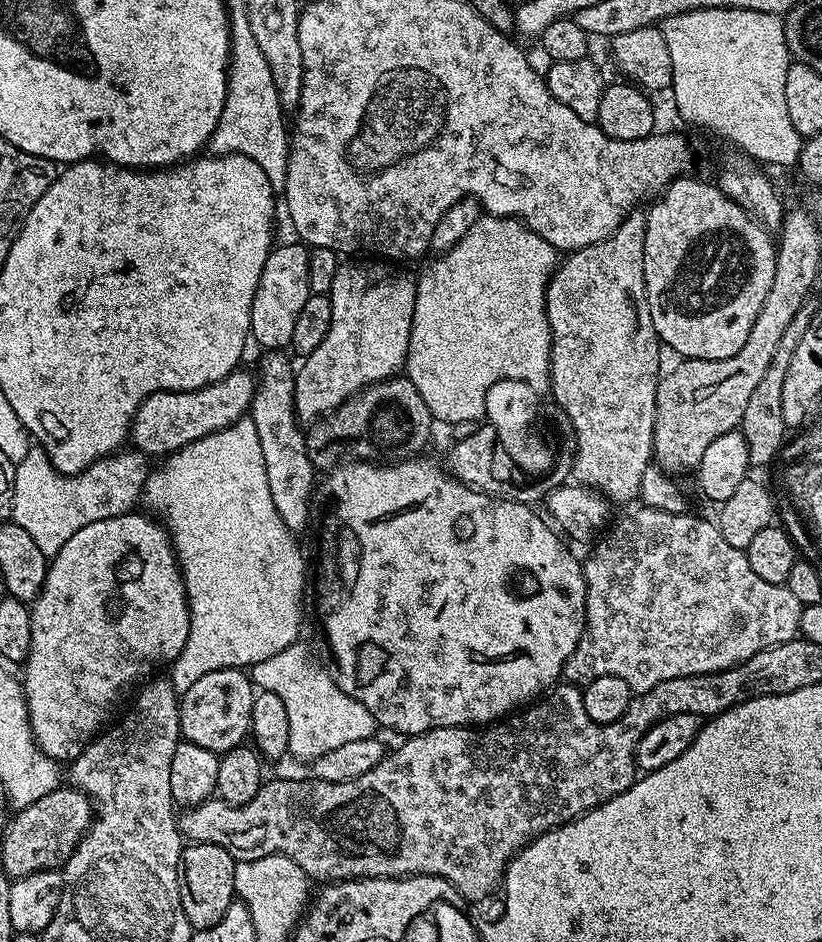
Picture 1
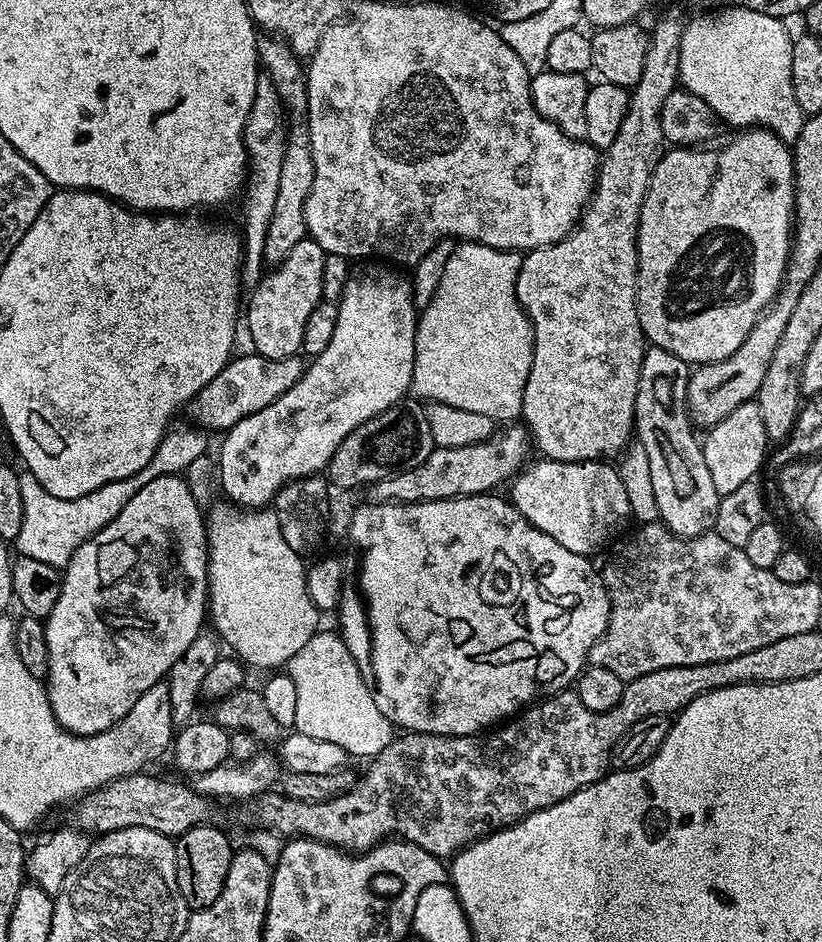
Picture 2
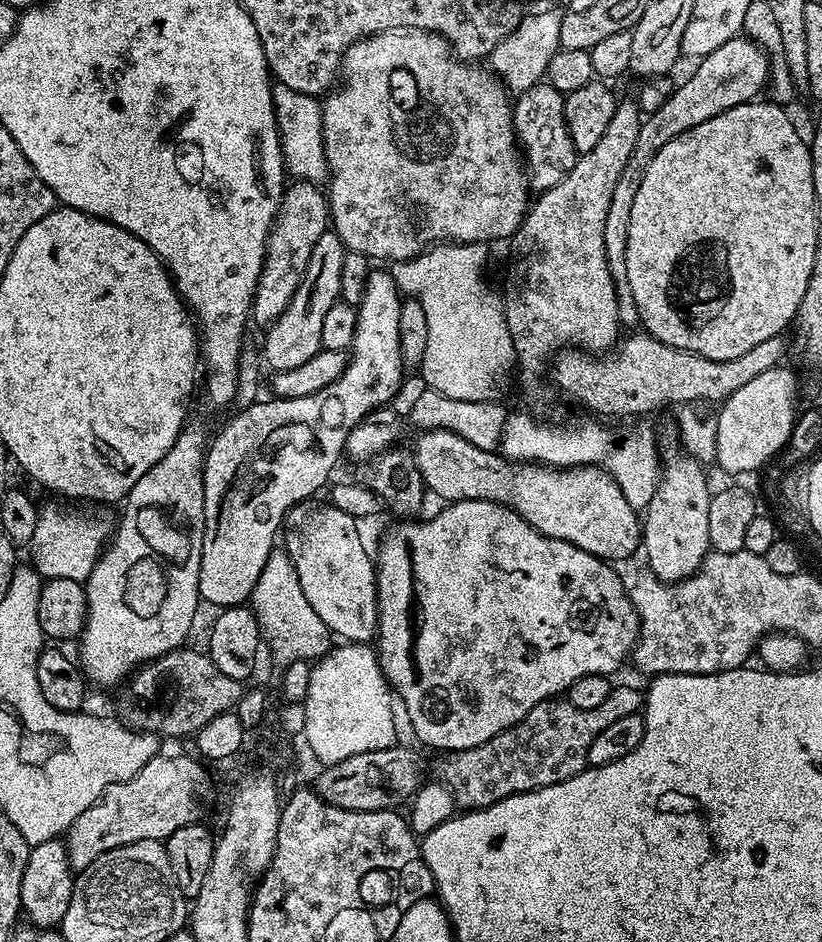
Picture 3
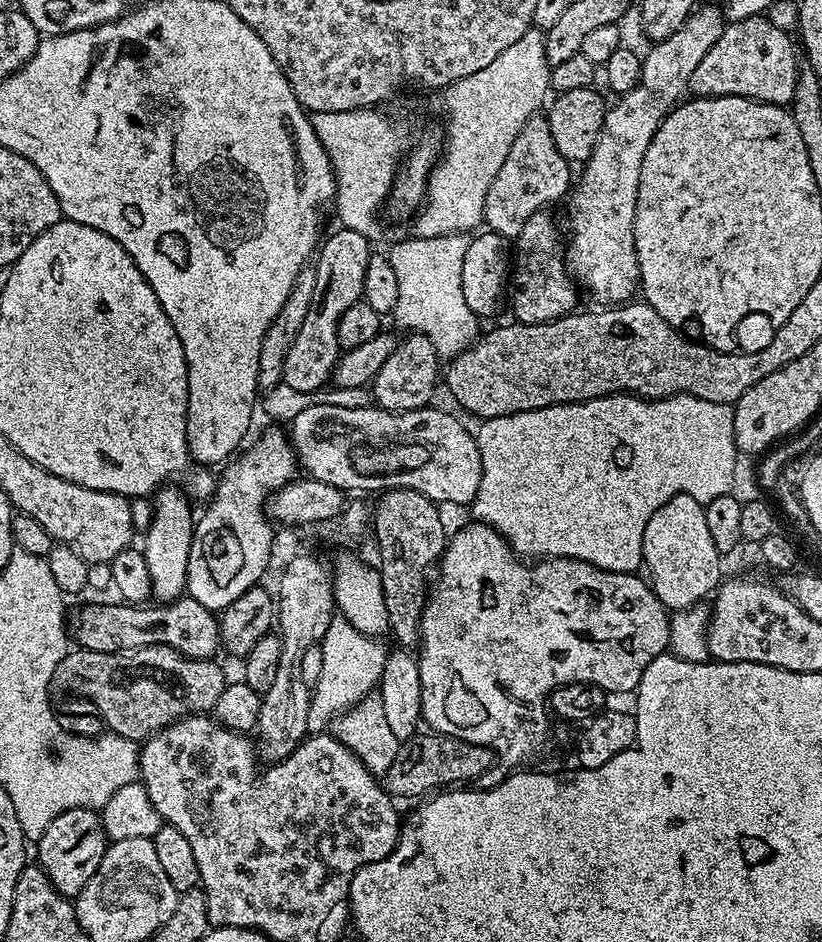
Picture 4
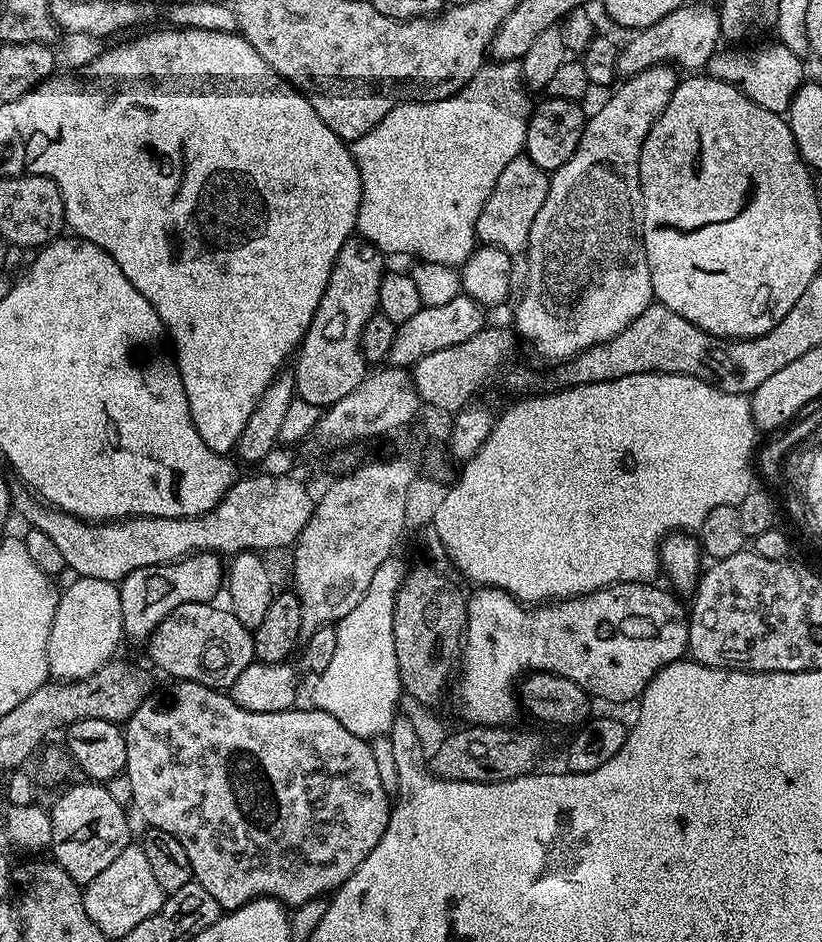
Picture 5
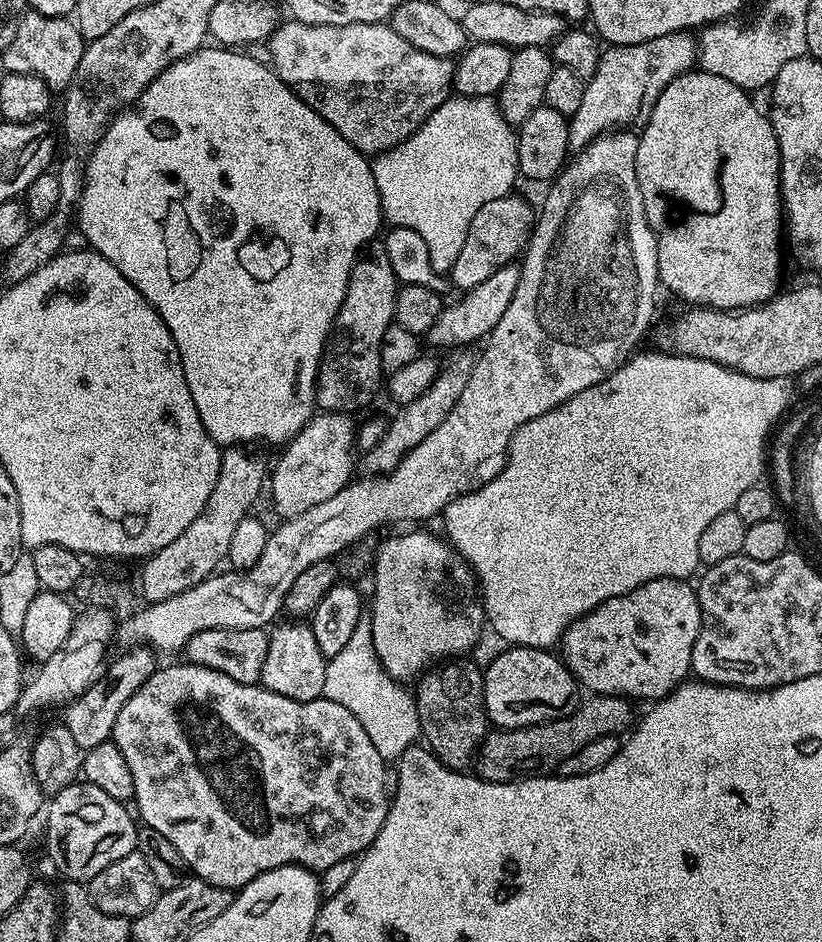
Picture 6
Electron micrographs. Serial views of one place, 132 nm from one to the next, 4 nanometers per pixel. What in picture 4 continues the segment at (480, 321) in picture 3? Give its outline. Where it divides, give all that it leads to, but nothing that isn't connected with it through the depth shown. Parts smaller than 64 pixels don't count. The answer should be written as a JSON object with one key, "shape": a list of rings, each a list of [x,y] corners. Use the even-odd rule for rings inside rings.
{"shape":[[[463,232],[438,238],[413,235],[411,239],[398,241],[386,252],[398,286],[398,302],[390,316],[408,328],[404,330],[420,332],[430,338],[441,361],[447,362],[469,347],[478,336],[478,317],[466,306],[462,296],[462,262],[470,240]]]}

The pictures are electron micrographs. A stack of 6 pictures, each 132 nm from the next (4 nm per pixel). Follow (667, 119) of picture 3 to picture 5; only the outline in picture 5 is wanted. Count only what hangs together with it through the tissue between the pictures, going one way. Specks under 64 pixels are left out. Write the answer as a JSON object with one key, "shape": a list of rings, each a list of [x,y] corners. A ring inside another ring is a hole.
{"shape":[[[784,43],[766,44],[754,48],[736,46],[734,50],[719,49],[708,59],[707,75],[726,81],[744,91],[750,99],[772,113],[787,113],[793,96],[805,83],[804,66],[793,47]]]}

